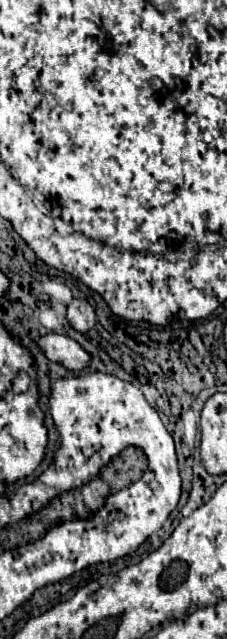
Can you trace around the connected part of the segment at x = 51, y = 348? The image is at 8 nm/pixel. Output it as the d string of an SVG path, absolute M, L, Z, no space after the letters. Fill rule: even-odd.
M46 333L36 339L36 345L50 361L62 363L64 367L68 367L72 371L80 371L90 363L90 355L74 339L70 339L66 335Z

